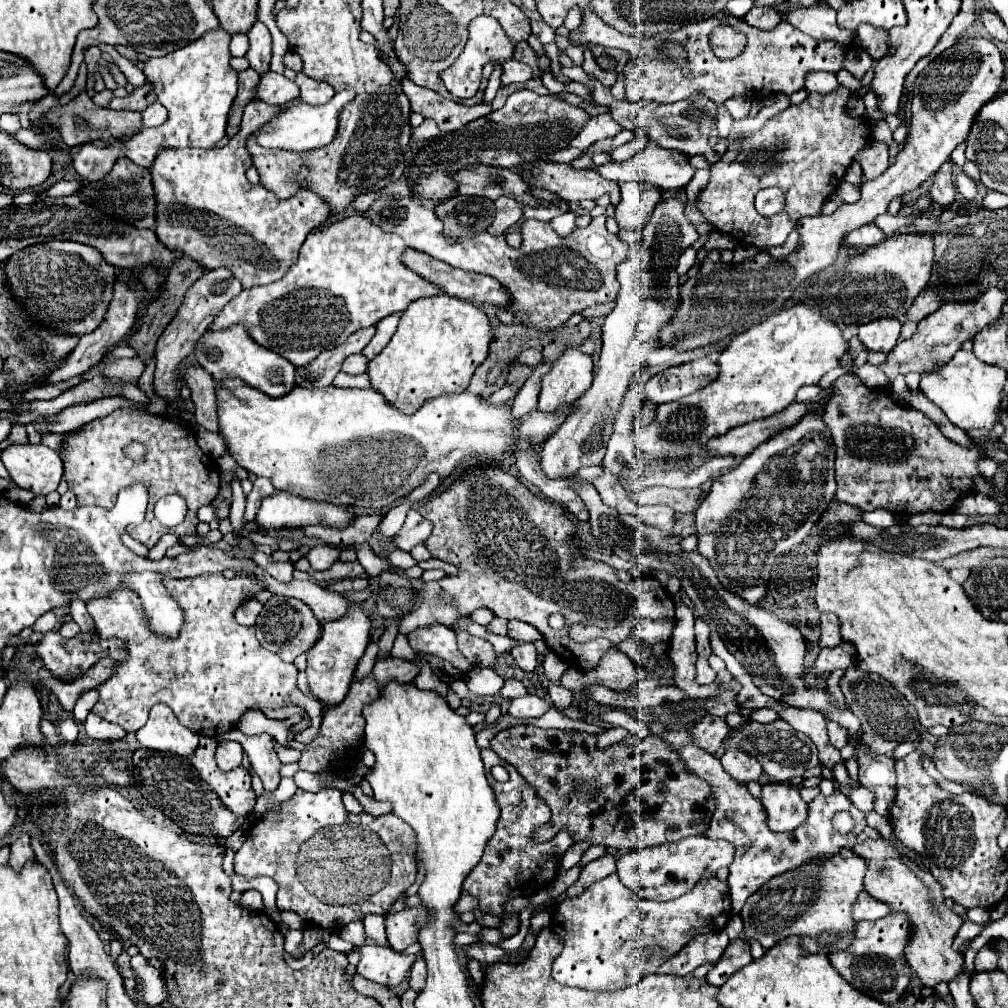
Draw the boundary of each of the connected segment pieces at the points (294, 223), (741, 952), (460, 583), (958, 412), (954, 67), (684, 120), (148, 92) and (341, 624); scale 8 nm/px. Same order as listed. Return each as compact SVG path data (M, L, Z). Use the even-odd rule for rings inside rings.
M250 101L244 109L242 129L230 139L226 147L220 149L164 149L152 163L152 181L156 189L158 203L158 223L156 237L172 251L186 253L200 265L208 269L228 267L242 283L250 289L256 285L268 285L268 281L278 281L284 277L288 267L296 263L298 249L306 235L323 226L328 219L328 205L310 191L298 191L292 199L278 199L274 193L262 185L252 185L246 179L246 169L252 165L252 157L246 149L248 137L254 129L262 127L280 111L278 105L266 105L264 101Z
M734 941L728 945L728 949L724 951L724 957L720 957L720 961L708 971L708 977L706 981L710 985L724 985L726 979L730 975L734 975L736 971L740 971L742 967L746 967L748 963L752 961L752 955L750 955L750 943L748 941Z
M476 465L476 467L470 467L460 479L456 479L446 491L424 501L418 507L418 513L424 513L424 517L428 517L428 521L432 521L432 525L434 525L432 535L426 541L428 551L432 553L432 557L458 567L458 573L446 575L440 581L424 584L422 605L414 613L406 615L400 621L400 633L408 635L410 631L414 631L418 627L432 625L434 621L450 627L456 619L466 617L472 611L484 607L484 609L490 609L496 617L502 617L508 621L520 619L524 623L534 625L542 633L550 651L554 651L558 657L562 657L570 667L588 671L600 663L602 655L612 647L612 643L604 637L588 641L588 643L576 643L568 635L570 625L576 621L588 623L588 619L590 619L590 625L596 625L600 629L610 629L610 627L616 627L626 617L634 617L636 625L632 627L630 637L618 645L618 649L622 653L626 653L636 663L636 667L644 669L646 677L658 679L660 685L674 685L674 663L670 663L668 667L662 667L662 661L668 659L666 653L670 647L672 631L676 627L674 601L670 599L666 589L652 577L622 583L616 577L614 567L610 567L602 561L594 561L590 557L584 557L572 541L572 537L576 533L576 523L566 517L566 513L564 513L564 509L560 509L560 505L552 505L552 501L544 501L544 497L534 495L524 483L518 481L518 477L510 475L504 469L498 469L494 465ZM443 591L448 591L456 599L456 605L444 605L440 599ZM552 613L564 615L562 629L552 629L548 625L548 617ZM636 641L646 641L648 651L642 653L636 647Z
M958 351L946 367L934 373L926 373L920 379L920 389L924 391L924 395L944 411L944 415L950 419L952 425L964 431L994 429L994 425L998 423L1004 385L1006 385L1006 371L996 365L982 363L972 351Z
M962 39L938 55L914 81L912 87L912 101L910 101L910 129L908 139L900 153L896 155L894 163L874 181L864 183L862 197L852 205L840 205L832 215L818 215L818 217L804 217L798 225L800 231L800 249L808 255L822 257L822 263L834 265L838 259L838 245L840 239L872 223L878 215L886 213L888 203L904 193L914 191L924 181L928 181L940 165L950 159L950 153L966 141L972 121L984 103L988 103L1000 83L1004 81L1004 59L998 47L988 39Z
M562 67L562 73L570 79L576 79L584 85L594 87L592 97L594 103L598 105L606 105L610 107L610 113L614 117L614 121L622 127L622 129L638 129L644 127L644 119L646 119L646 127L650 127L650 137L652 141L660 143L666 149L678 149L690 155L706 155L710 157L712 149L708 145L708 133L710 133L710 117L716 117L716 105L704 95L704 93L694 93L692 97L684 99L684 101L676 101L676 103L656 103L656 101L638 101L638 103L630 103L630 101L622 101L614 105L614 97L610 95L610 89L606 89L598 79L588 79L586 71L582 67Z
M146 83L144 87L134 89L134 93L130 93L124 99L112 99L112 103L108 105L110 109L126 109L126 111L144 111L148 105L152 105L156 101L156 93L152 91L152 87Z
M352 605L352 609L338 621L324 623L322 627L322 637L320 641L308 651L308 667L306 667L306 677L308 677L308 687L310 693L324 703L322 713L328 709L340 705L350 689L350 683L354 679L356 665L360 657L364 655L366 645L370 643L370 621L360 605Z

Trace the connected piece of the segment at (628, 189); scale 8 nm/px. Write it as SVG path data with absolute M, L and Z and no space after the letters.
M624 183L620 185L622 199L616 207L616 221L620 229L642 231L652 215L652 209L662 201L660 191L648 183Z

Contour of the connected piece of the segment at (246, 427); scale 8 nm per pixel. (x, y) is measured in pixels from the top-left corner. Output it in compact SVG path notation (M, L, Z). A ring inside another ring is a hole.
M240 379L218 381L216 401L220 435L224 437L228 453L240 467L256 477L270 479L276 491L284 489L288 493L300 493L300 497L332 501L334 505L380 511L422 485L432 471L446 477L456 467L492 463L492 459L500 461L504 453L514 451L514 421L510 407L494 407L466 391L426 401L412 415L388 405L382 393L374 389L294 387L282 397L268 397Z

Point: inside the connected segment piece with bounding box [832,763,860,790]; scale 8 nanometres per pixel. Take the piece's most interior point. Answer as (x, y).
(840, 773)

